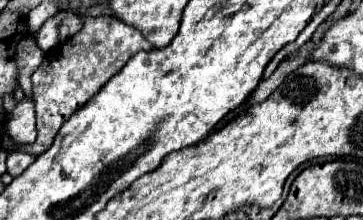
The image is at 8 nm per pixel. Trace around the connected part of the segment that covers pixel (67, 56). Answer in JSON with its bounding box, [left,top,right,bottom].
[20,16,152,156]

